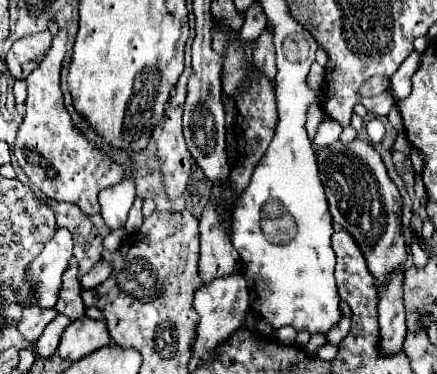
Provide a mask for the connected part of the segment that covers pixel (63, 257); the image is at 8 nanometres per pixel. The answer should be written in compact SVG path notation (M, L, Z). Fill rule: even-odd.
M58 229L46 243L44 251L30 265L30 281L36 289L36 305L52 309L58 301L62 273L72 259L72 235L68 229Z

